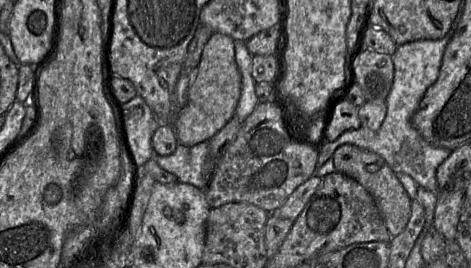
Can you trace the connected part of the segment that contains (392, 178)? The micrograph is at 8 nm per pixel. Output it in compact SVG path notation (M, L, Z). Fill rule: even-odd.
M352 144L339 146L332 155L332 160L335 171L359 182L373 197L390 235L399 235L409 221L412 200L386 161L376 153Z

